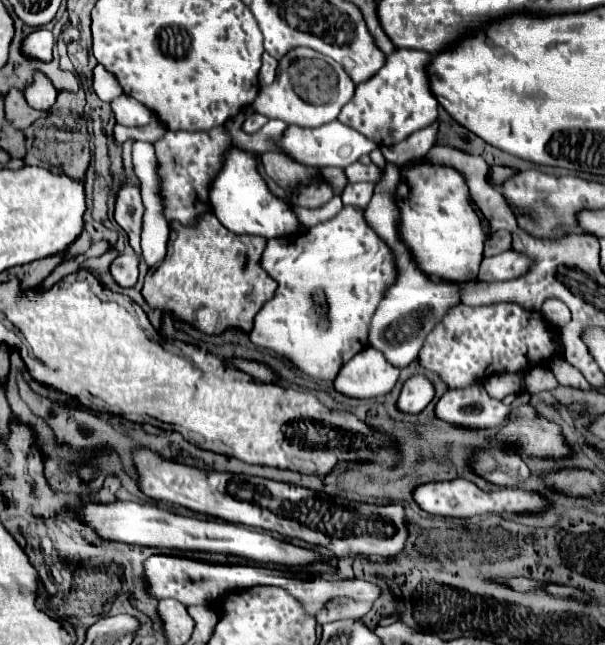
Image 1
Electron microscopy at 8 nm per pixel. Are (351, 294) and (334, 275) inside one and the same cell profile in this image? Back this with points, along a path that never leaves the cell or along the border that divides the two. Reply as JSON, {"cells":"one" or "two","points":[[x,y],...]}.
{"cells":"one","points":[[335,291]]}

